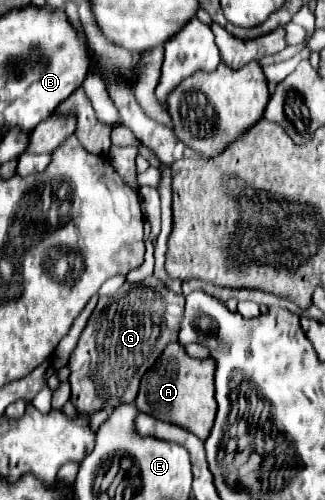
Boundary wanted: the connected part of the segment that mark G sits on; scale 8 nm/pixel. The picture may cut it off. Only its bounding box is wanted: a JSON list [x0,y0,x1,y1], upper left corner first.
[71,276,185,414]

